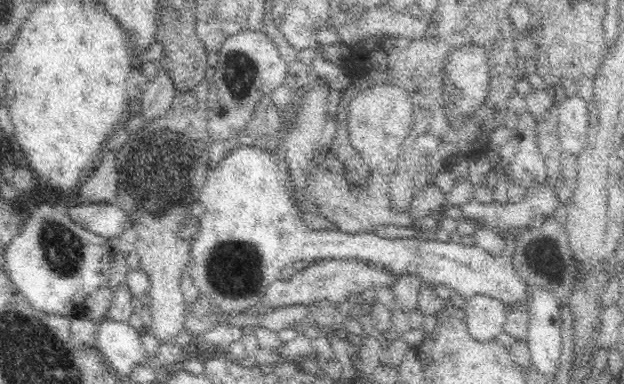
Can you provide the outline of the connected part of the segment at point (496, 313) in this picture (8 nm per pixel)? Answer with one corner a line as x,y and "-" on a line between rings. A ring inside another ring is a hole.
487,295
474,296
463,302
463,312
468,318
468,330
474,340
488,342
496,334
504,334
506,306

